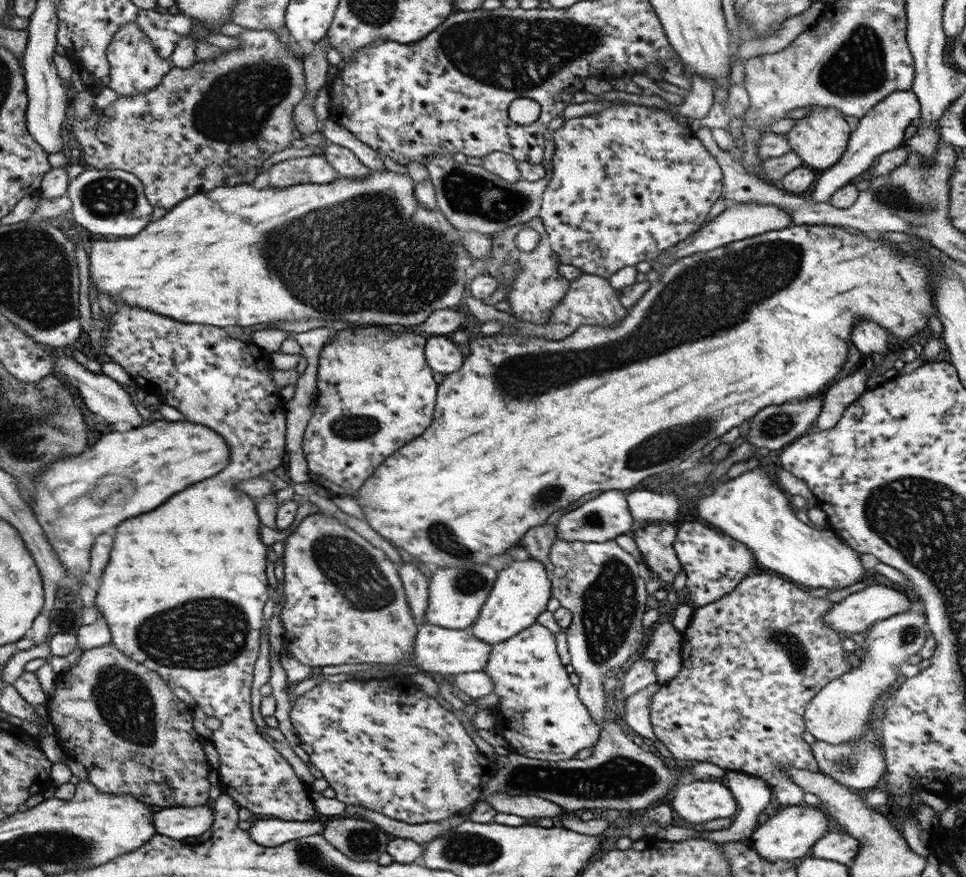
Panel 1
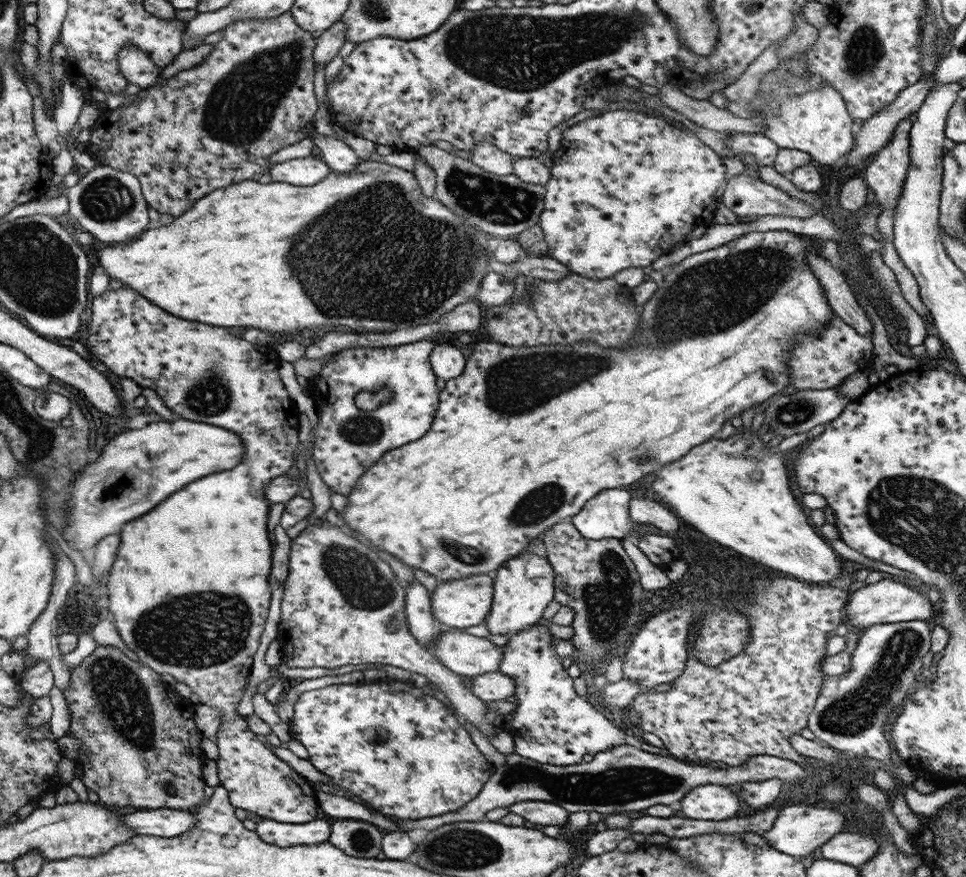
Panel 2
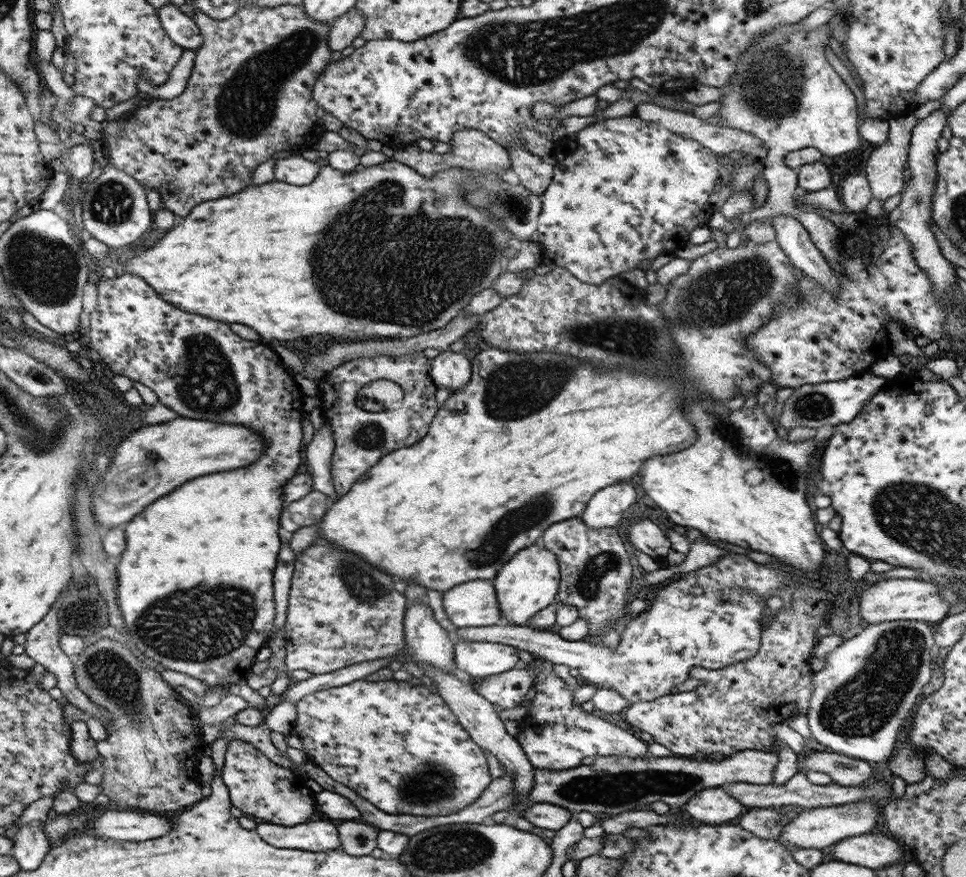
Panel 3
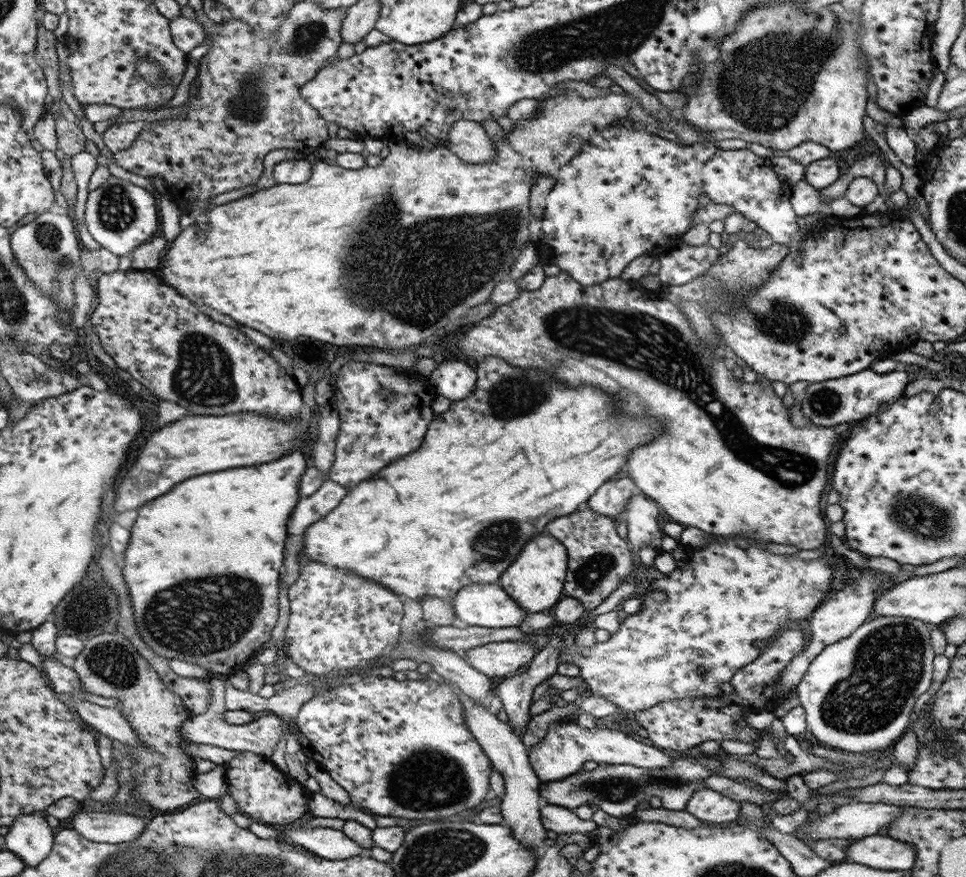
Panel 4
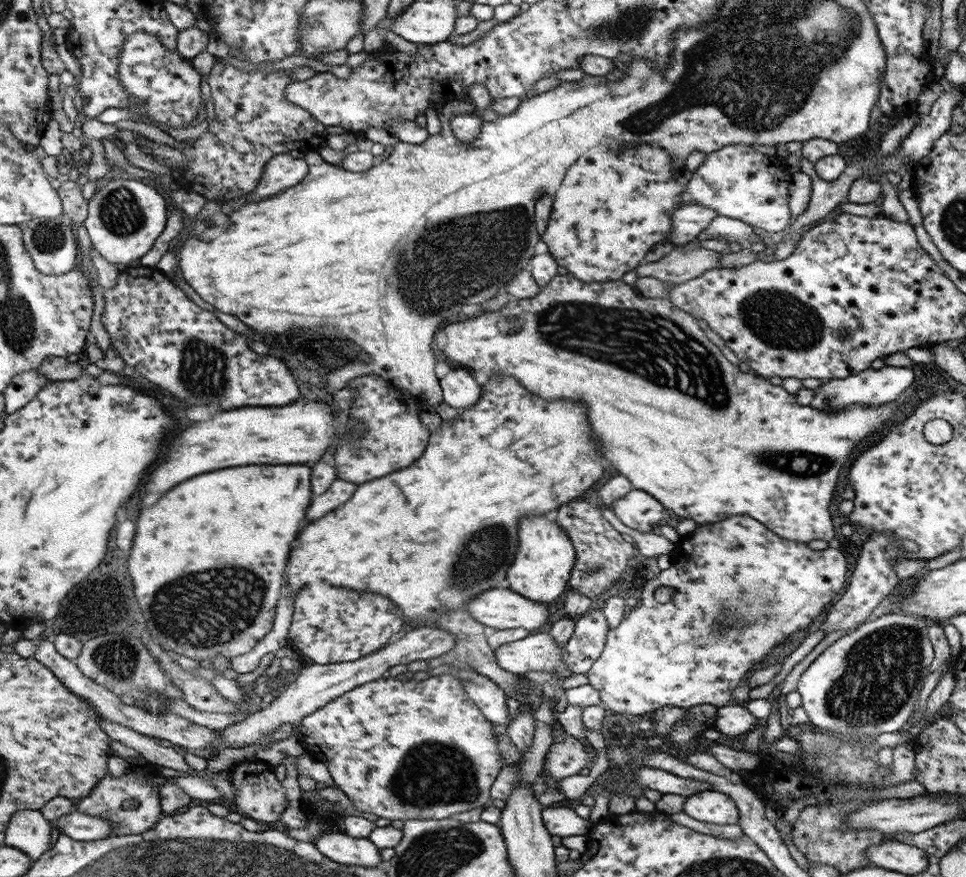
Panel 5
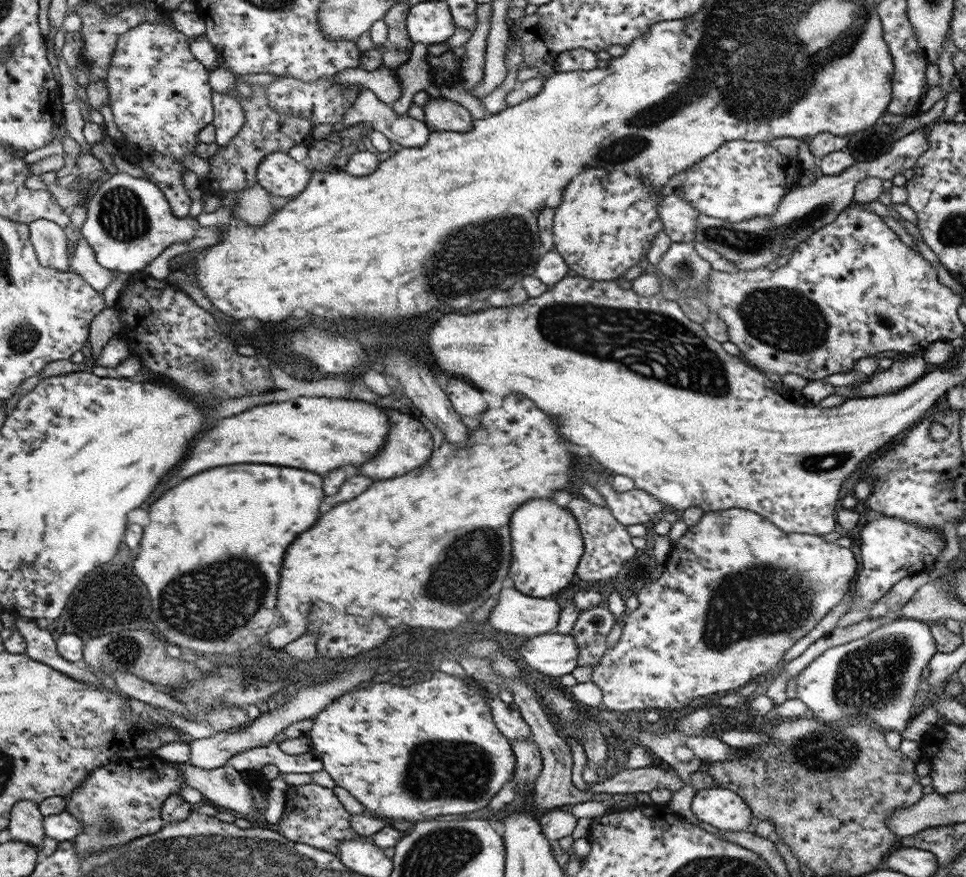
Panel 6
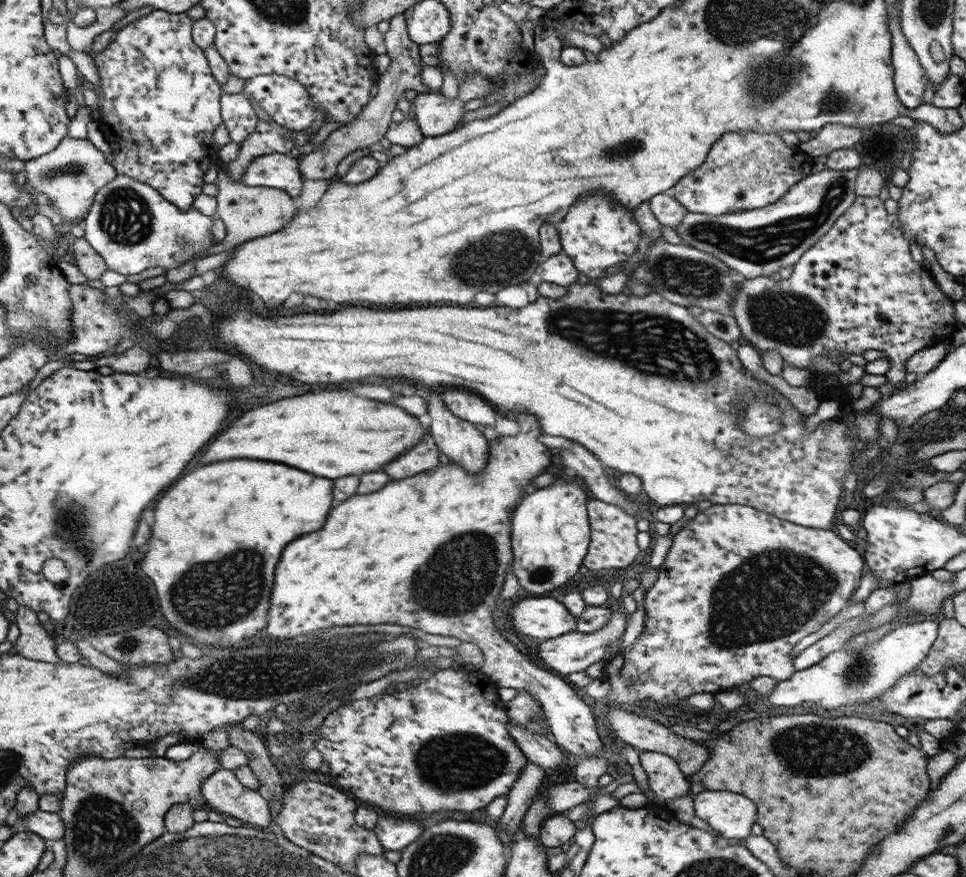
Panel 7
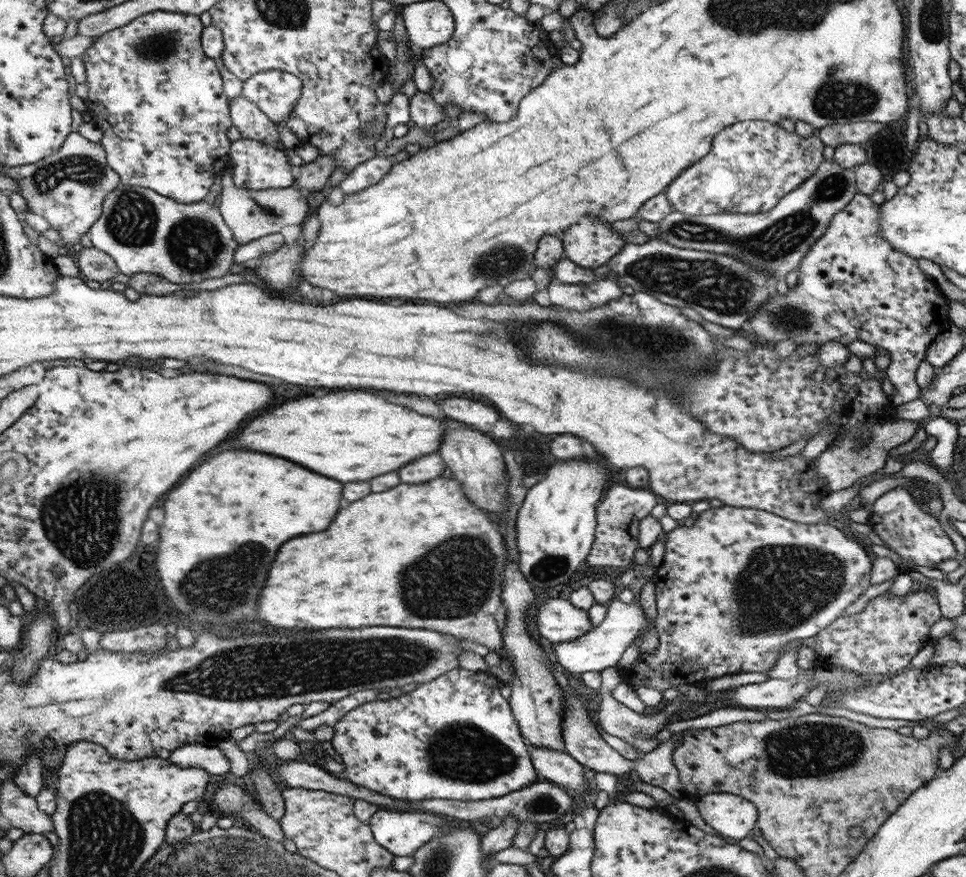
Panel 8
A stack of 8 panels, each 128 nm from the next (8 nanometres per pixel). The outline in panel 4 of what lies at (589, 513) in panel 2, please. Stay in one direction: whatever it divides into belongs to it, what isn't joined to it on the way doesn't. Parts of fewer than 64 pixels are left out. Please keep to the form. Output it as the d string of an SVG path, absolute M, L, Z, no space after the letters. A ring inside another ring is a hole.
M628 476L610 480L592 494L586 505L600 516L608 516L617 520L617 517L626 510L630 498L634 496L634 490L636 490L636 485Z

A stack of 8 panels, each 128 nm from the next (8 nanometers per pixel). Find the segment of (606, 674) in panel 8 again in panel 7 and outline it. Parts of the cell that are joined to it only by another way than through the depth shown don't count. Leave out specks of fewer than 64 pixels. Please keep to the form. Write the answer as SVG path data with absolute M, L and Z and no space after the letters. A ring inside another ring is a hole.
M620 705L612 706L609 709L607 718L610 721L610 728L612 728L614 734L639 751L662 752L662 754L674 758L686 779L690 778L694 772L698 772L704 766L704 762L710 758L710 749L706 745L700 745L700 743L696 743L692 739L686 739L685 736L676 735L669 728L651 720L650 717L642 718L631 712L626 712Z

